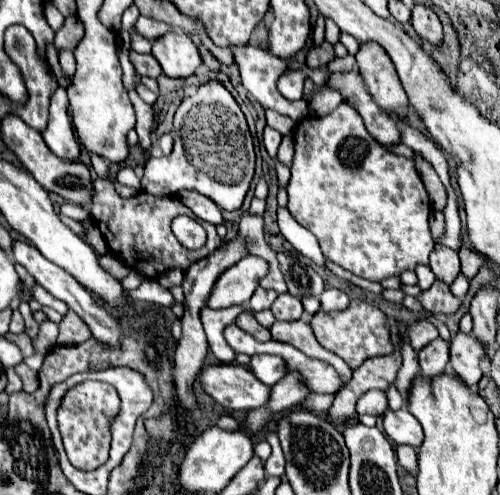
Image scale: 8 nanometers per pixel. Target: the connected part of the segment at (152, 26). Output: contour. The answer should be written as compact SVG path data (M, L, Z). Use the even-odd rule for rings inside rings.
M144 16L138 18L136 28L138 28L138 32L140 32L146 40L150 40L150 42L154 42L154 40L162 38L164 34L172 32L172 26L168 26L168 24L164 24L164 22L156 22L156 20L144 18Z

